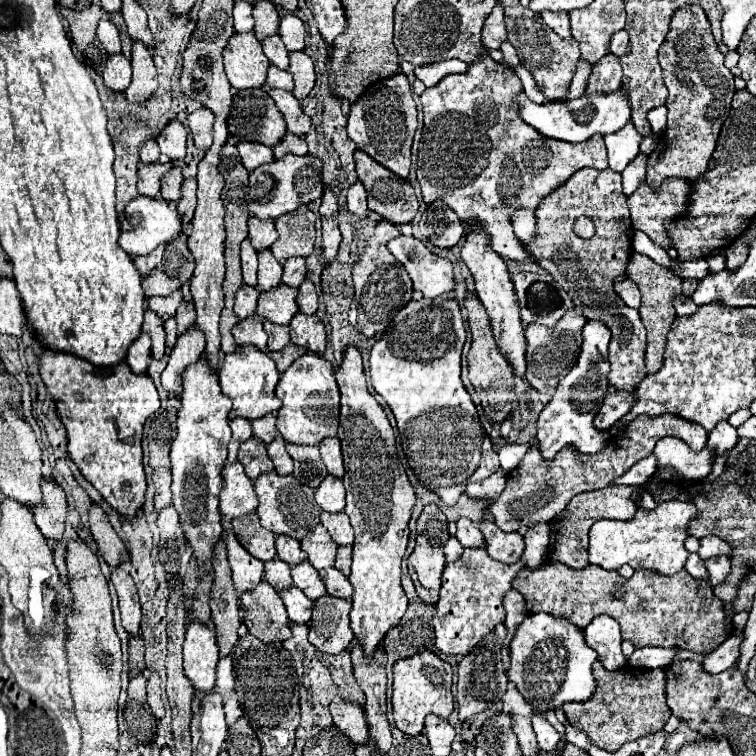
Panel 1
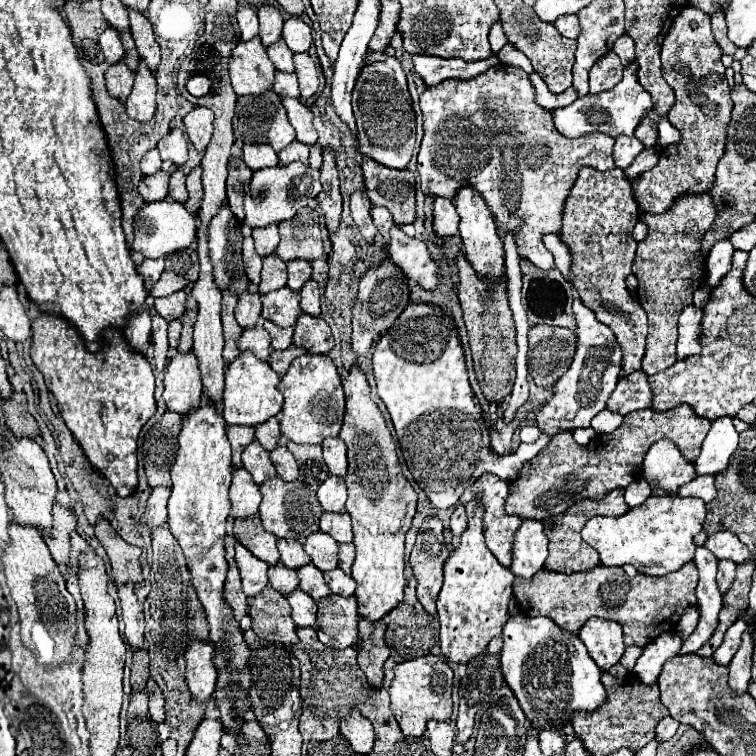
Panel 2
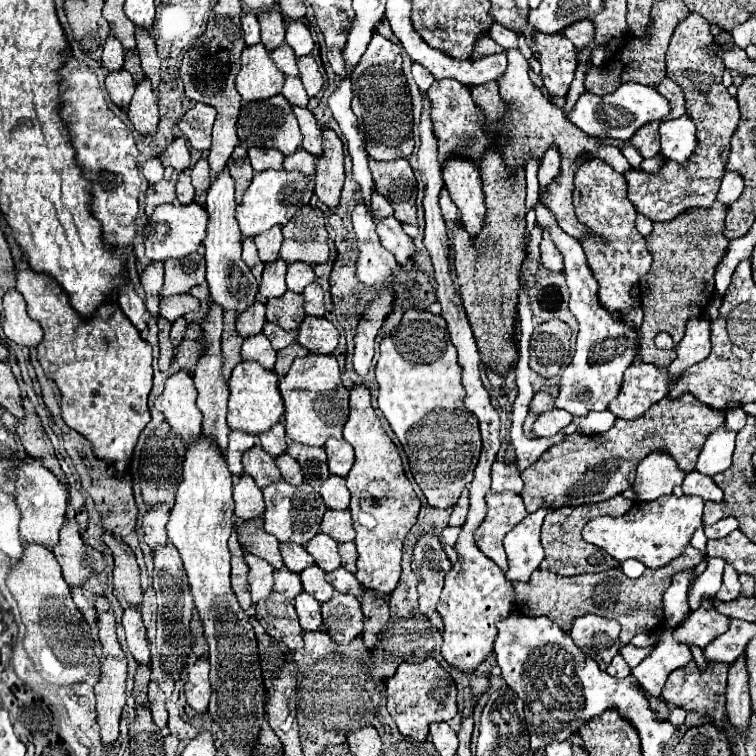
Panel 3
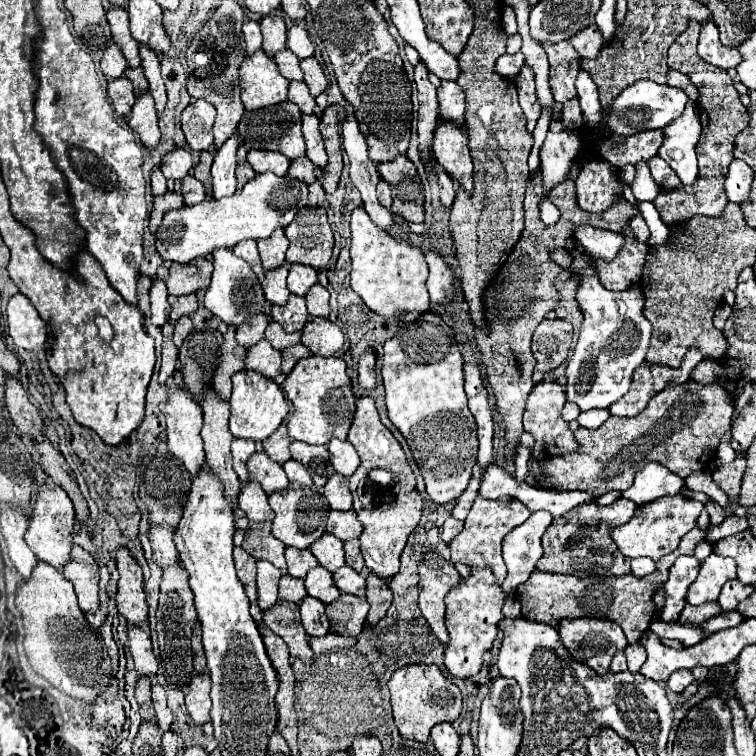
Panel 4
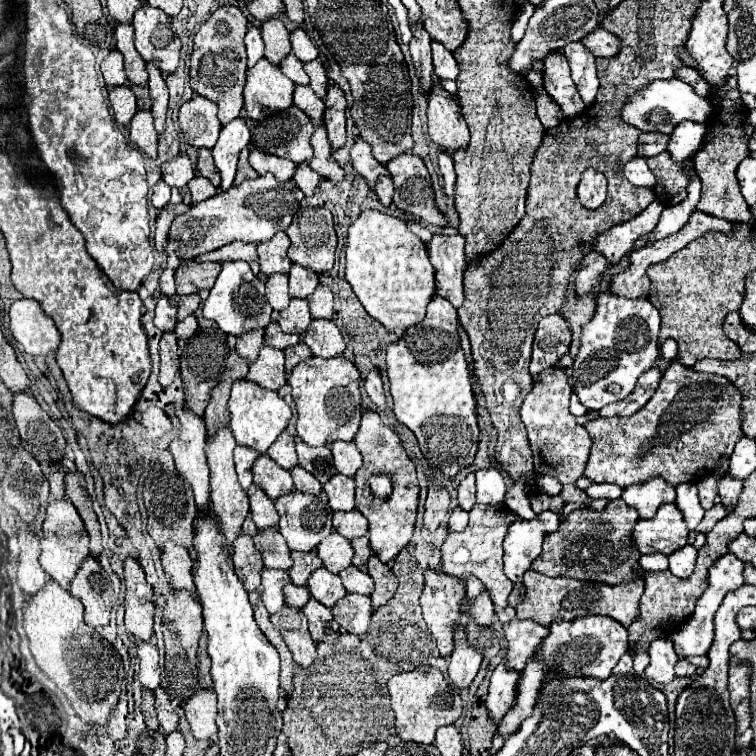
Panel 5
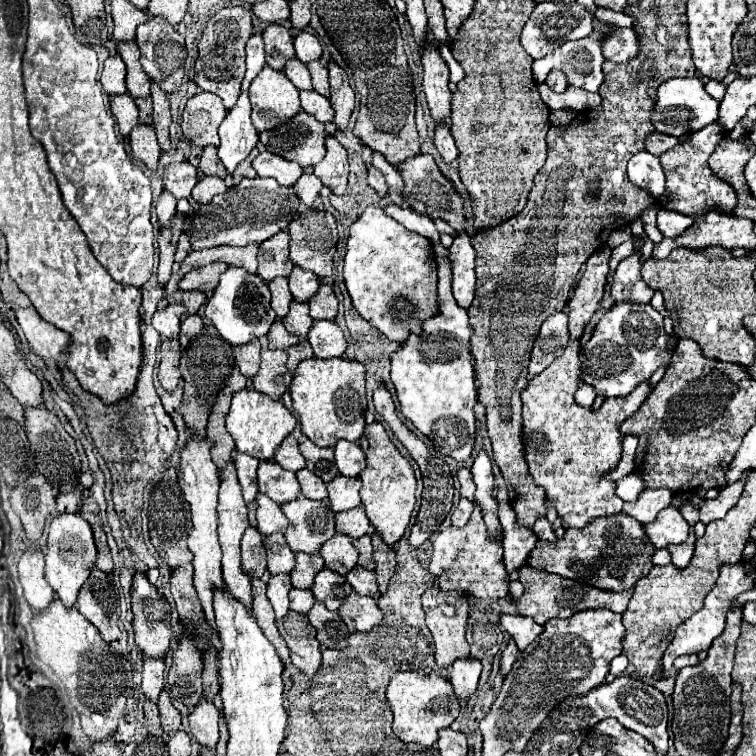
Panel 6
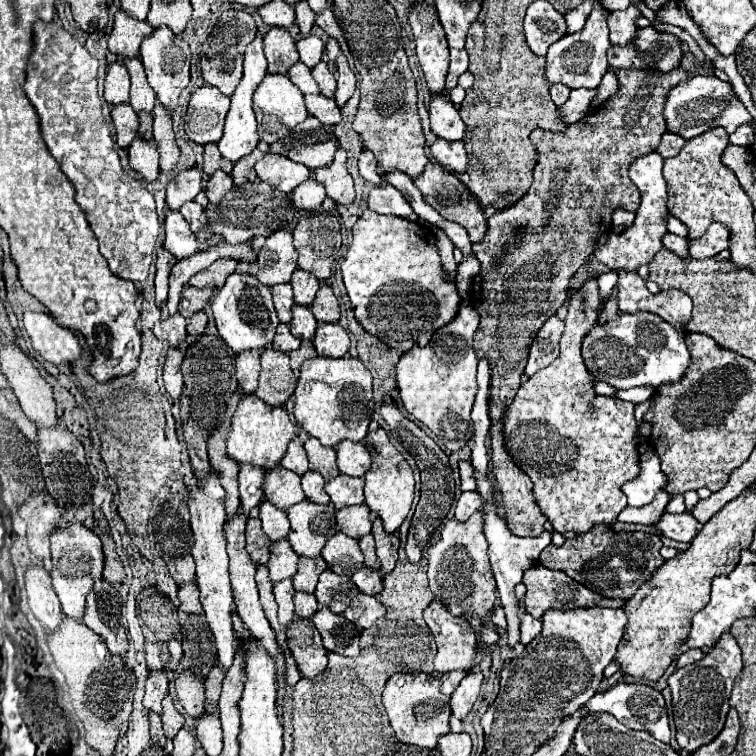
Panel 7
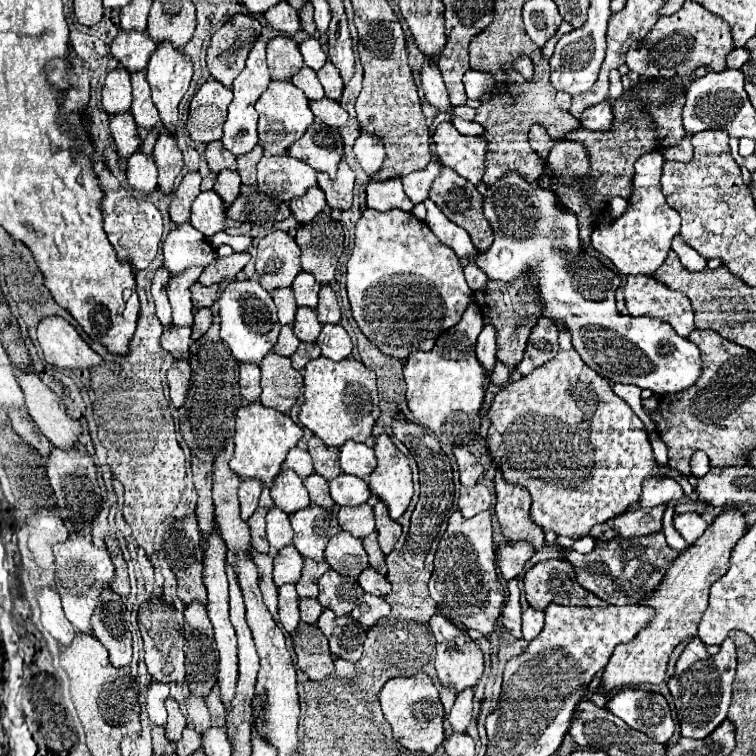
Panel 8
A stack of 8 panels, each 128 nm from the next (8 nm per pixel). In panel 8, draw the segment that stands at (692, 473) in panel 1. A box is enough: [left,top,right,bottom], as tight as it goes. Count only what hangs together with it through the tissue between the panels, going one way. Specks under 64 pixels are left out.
[612,506,666,538]

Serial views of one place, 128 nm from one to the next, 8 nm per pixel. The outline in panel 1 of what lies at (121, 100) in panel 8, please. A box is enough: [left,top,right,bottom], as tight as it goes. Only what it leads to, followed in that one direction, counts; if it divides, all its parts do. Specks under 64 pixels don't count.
[98,18,120,54]

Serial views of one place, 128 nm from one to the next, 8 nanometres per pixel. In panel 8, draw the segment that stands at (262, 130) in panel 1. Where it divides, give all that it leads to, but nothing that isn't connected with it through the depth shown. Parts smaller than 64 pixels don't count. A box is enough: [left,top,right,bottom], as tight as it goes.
[288,120,344,176]

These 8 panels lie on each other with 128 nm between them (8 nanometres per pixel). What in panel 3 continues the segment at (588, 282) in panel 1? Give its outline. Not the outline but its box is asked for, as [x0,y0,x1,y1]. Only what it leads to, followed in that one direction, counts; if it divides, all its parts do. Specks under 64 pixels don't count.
[574,158,652,330]

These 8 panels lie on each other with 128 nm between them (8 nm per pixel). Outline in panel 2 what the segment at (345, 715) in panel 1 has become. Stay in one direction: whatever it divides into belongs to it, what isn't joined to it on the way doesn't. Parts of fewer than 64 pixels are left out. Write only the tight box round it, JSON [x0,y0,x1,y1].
[340,712,374,754]

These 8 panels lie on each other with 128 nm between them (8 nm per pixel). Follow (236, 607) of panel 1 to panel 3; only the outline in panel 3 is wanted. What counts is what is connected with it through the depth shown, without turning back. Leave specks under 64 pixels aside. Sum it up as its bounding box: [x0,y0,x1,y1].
[232,548,250,608]

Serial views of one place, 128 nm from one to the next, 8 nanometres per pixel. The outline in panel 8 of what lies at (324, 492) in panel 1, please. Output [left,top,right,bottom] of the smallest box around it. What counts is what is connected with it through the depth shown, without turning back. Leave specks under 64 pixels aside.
[330,474,372,506]

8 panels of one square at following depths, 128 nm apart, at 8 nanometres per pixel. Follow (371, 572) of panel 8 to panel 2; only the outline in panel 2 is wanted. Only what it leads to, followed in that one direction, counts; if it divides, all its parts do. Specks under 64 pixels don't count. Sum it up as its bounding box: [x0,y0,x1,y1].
[324,568,356,596]

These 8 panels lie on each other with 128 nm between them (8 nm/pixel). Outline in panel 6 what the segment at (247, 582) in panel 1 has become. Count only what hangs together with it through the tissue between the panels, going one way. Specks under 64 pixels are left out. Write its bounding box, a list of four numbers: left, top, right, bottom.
[268,574,292,620]

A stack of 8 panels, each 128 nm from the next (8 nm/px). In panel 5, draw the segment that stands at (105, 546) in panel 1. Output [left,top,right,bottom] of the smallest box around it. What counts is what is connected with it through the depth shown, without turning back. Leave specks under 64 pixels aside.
[124,558,154,642]

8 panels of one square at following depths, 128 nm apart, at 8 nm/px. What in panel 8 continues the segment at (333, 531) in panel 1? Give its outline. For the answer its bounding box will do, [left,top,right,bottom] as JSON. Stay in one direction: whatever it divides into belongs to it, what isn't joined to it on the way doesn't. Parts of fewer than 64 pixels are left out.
[338,504,374,538]

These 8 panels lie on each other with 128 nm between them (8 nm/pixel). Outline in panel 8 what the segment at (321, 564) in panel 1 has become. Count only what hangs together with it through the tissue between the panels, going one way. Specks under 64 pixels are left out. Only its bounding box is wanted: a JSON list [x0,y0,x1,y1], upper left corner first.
[324,532,368,578]

